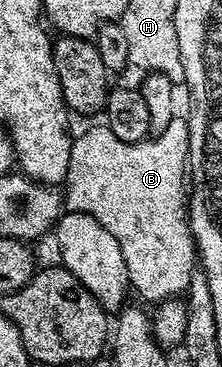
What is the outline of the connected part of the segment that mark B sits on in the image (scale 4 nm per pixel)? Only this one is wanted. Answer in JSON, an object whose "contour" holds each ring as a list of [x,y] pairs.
{"contour":[[[188,119],[183,124],[170,124],[163,133],[137,144],[119,142],[108,126],[100,127],[89,128],[73,140],[69,175],[63,188],[64,207],[70,212],[82,212],[97,219],[119,242],[127,262],[129,287],[134,293],[137,291],[143,299],[154,302],[180,297],[188,289],[199,260],[187,219]]]}

